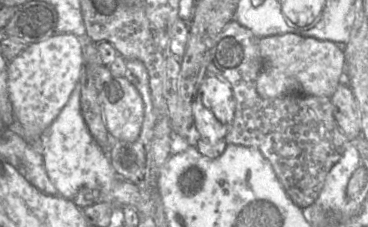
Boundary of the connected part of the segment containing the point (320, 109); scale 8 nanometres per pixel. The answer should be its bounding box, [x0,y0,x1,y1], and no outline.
[207,20,350,209]

